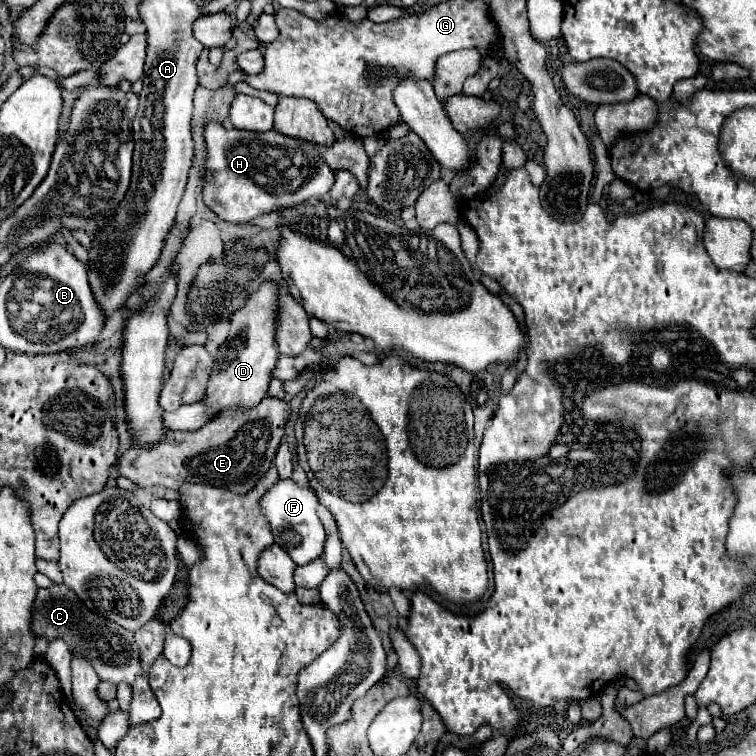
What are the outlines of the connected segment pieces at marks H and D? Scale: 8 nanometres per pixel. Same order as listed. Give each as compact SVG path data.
M216 121L206 125L204 139L208 151L204 203L224 221L248 223L280 207L322 201L334 185L334 169L320 157L316 143L282 135L276 129L264 133L228 129Z
M264 281L260 289L250 295L246 307L232 315L228 339L214 353L214 371L210 375L206 391L206 403L214 415L226 407L256 405L266 397L268 383L280 355L278 341L274 337L278 325L278 289L280 285L276 281Z

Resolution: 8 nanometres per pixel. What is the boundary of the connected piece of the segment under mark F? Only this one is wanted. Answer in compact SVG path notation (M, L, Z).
M278 479L258 501L262 515L266 517L270 531L274 535L274 543L280 545L298 565L310 563L320 557L326 541L326 533L322 527L322 521L316 515L318 497L314 489L302 487L292 479Z

